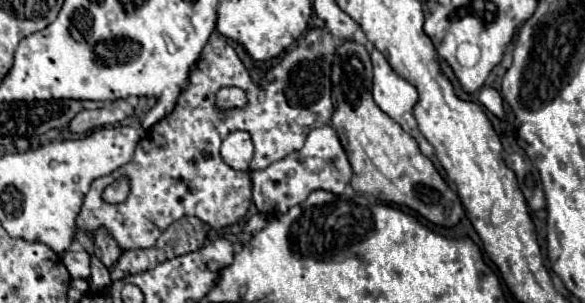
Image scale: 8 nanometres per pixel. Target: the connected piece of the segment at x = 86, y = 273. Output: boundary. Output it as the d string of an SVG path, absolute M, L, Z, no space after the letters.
M67 250L67 252L63 252L61 260L63 260L63 264L67 266L67 270L69 270L69 274L73 278L89 278L91 276L91 270L89 270L89 254L85 250L81 250L81 252Z

